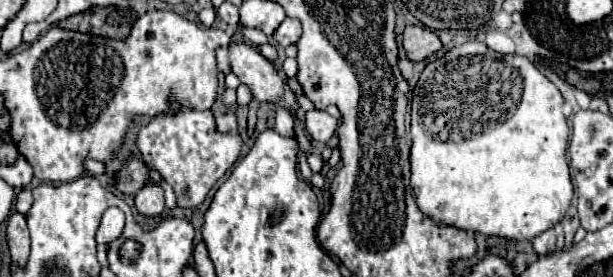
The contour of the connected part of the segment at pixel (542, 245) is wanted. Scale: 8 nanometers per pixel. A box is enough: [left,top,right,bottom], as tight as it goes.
[533,228,557,256]

